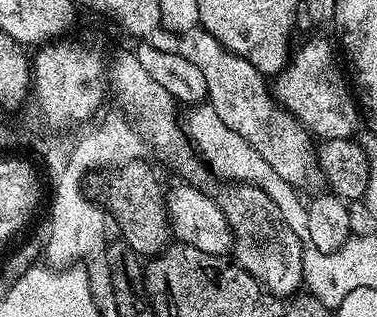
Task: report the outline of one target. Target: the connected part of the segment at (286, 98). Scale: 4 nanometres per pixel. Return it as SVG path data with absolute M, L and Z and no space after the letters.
M309 38L305 46L299 47L298 50L296 47L292 51L284 70L276 75L275 98L289 113L296 116L310 135L321 134L322 139L354 137L353 129L357 126L359 102L347 81L346 71L344 74L337 67L332 44L325 38Z

